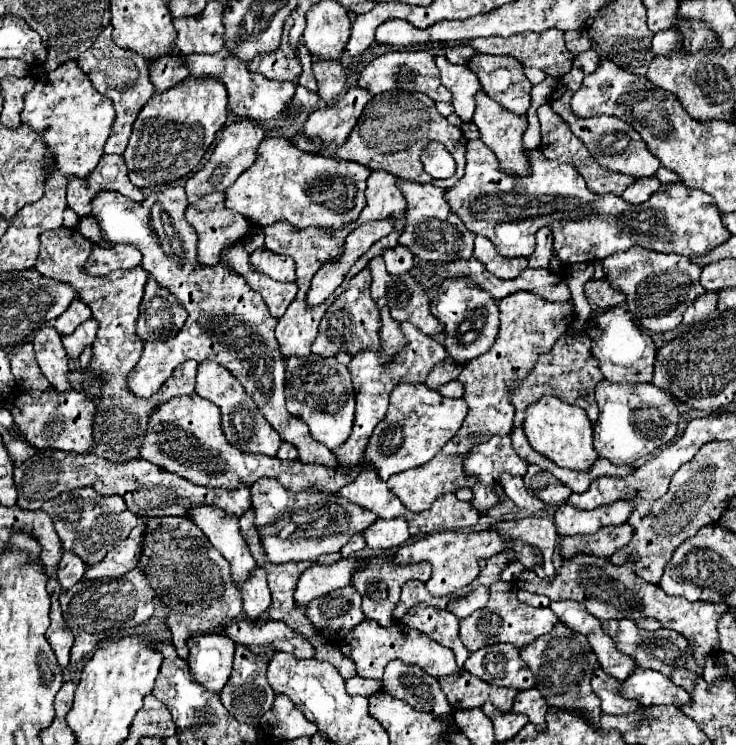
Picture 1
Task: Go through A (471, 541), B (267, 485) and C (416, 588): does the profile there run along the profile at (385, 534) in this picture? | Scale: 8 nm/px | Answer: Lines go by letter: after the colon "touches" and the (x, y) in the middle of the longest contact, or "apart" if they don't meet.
A: touches (400, 547)
B: touches (368, 525)
C: apart

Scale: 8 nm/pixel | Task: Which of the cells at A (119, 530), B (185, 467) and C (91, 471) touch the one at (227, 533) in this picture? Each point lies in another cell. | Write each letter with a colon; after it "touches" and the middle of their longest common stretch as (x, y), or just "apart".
A: apart
B: apart
C: touches (215, 507)

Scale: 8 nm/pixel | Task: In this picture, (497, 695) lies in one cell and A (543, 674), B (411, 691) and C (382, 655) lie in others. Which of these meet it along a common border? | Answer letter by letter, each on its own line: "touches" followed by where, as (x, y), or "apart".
A: apart
B: touches (448, 703)
C: touches (453, 675)

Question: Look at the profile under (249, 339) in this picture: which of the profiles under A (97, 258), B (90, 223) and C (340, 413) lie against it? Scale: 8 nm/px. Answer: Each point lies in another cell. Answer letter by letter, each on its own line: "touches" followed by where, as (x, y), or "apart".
A: touches (134, 246)
B: touches (101, 230)
C: touches (299, 417)

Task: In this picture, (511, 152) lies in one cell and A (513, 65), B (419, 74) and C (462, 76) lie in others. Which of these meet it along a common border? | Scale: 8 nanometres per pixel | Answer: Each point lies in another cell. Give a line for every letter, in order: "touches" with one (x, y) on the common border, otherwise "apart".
A: touches (500, 103)
B: apart
C: touches (475, 103)

